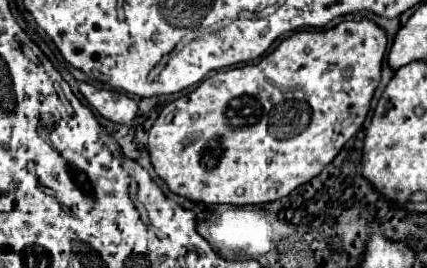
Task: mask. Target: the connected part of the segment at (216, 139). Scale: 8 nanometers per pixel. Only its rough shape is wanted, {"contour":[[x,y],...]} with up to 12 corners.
{"contour":[[299,31],[169,103],[171,193],[261,205],[363,125],[385,31]]}

